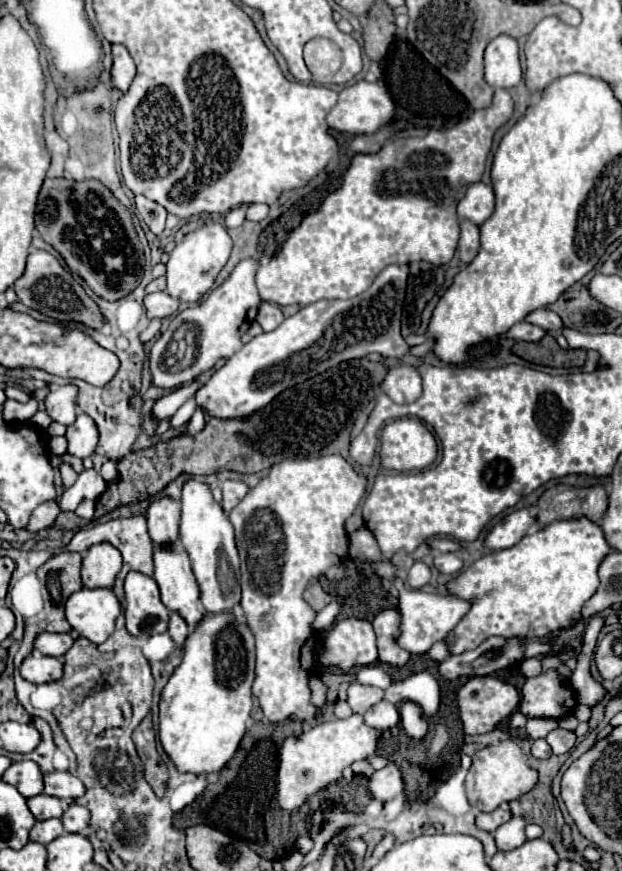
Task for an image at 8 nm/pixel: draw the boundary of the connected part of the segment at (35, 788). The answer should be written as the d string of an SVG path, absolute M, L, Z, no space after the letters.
M32 760L24 762L14 762L2 776L4 782L12 784L18 788L18 792L24 798L32 798L44 792L44 782L42 782L42 772L40 766Z

